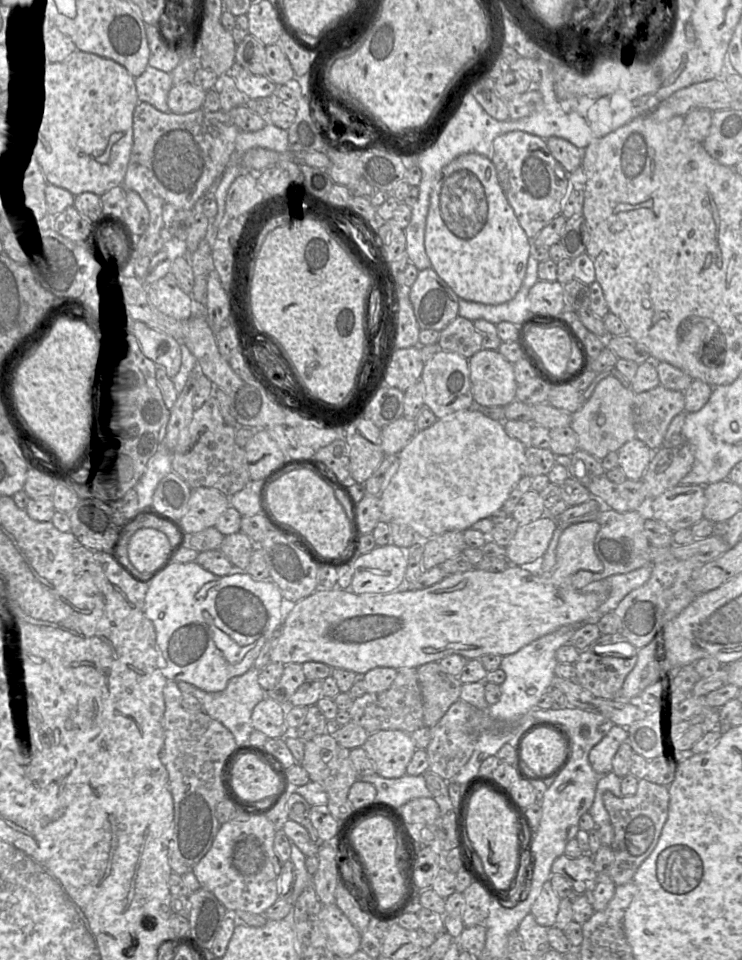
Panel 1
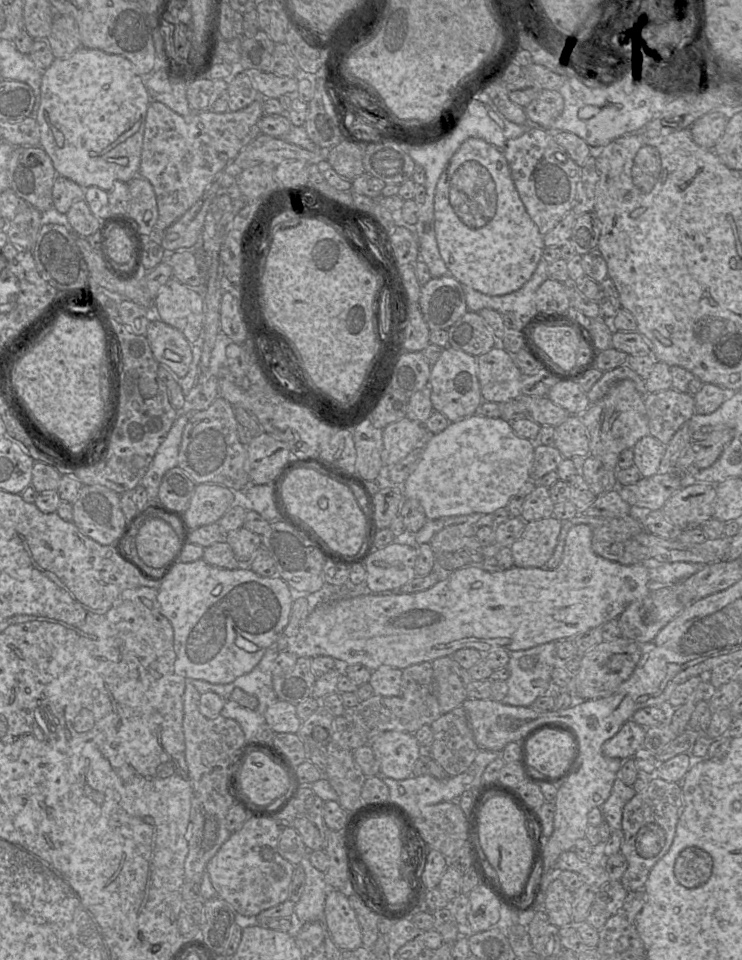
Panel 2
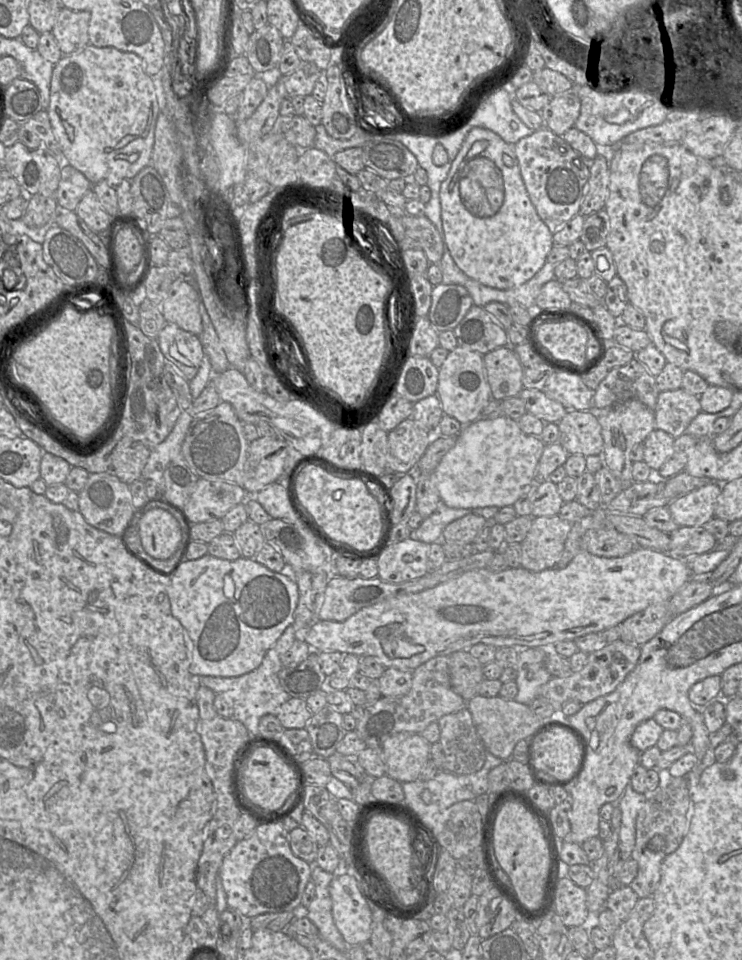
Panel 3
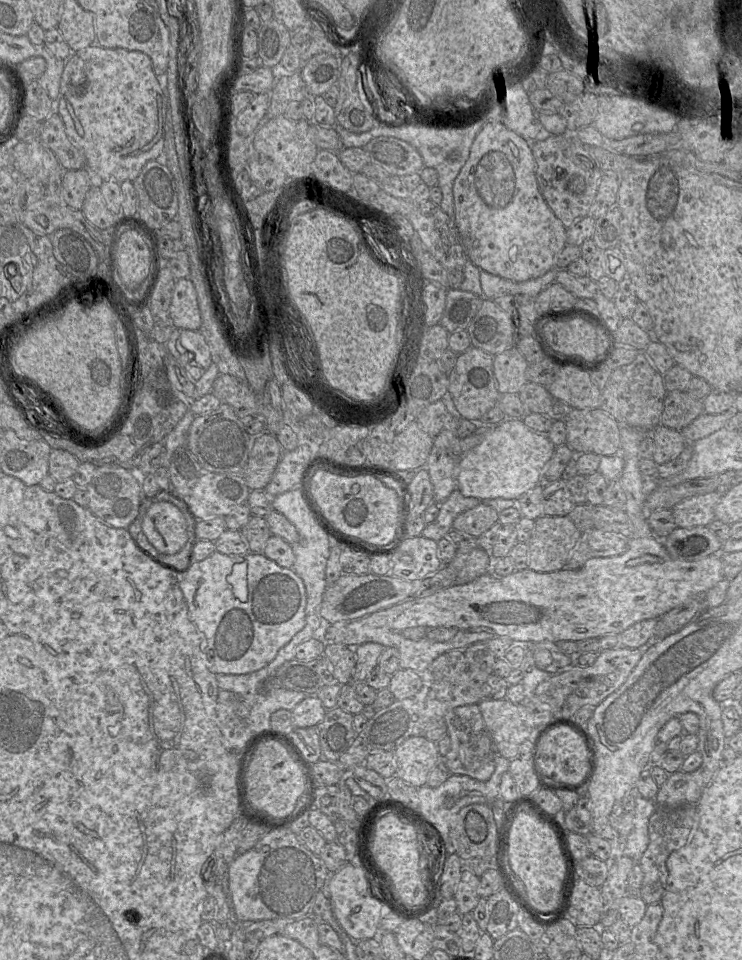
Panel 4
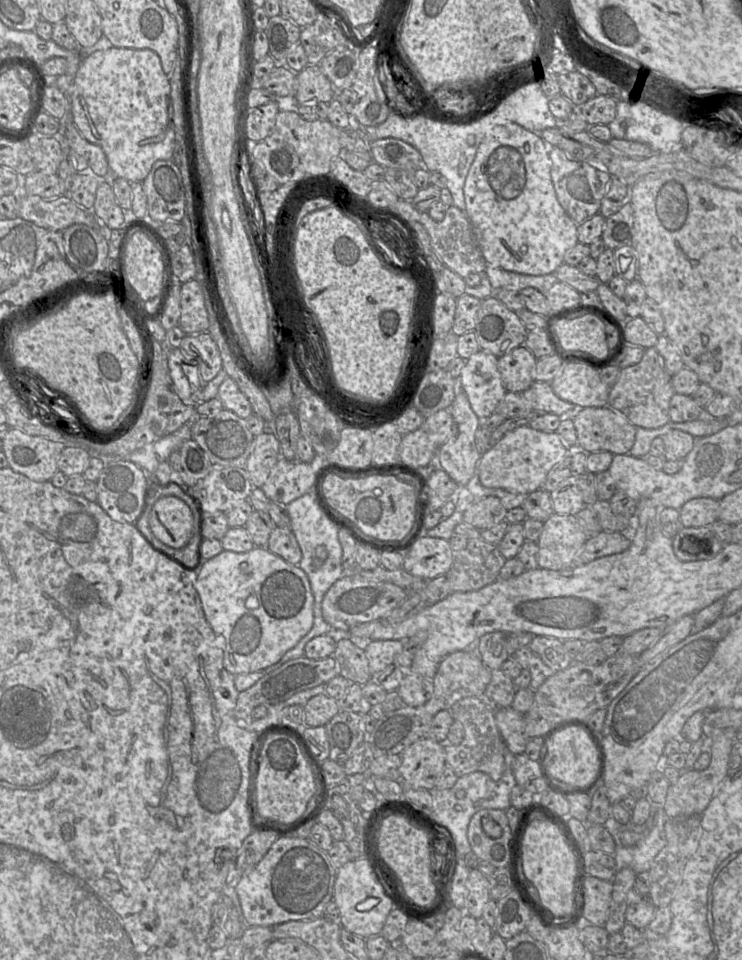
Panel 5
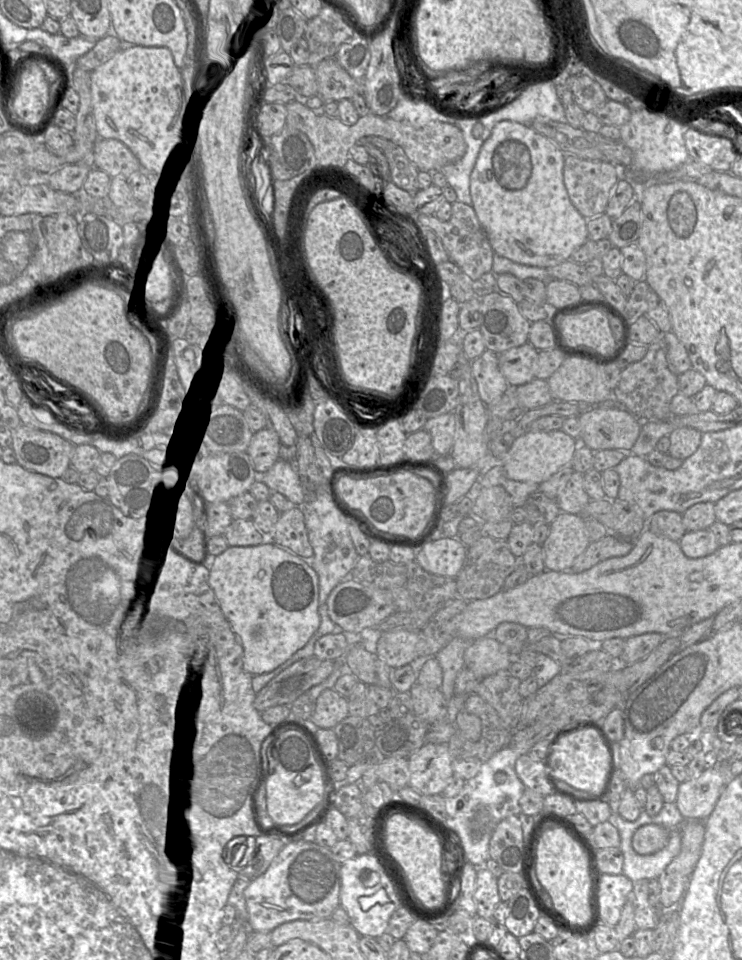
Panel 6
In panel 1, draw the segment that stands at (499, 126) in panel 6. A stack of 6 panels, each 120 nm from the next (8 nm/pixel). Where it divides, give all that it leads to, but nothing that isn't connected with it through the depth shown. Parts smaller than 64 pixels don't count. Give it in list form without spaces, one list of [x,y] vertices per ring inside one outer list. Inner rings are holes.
[[[466,153],[444,166],[433,183],[424,243],[431,267],[460,299],[499,305],[511,300],[521,288],[532,240],[520,226],[503,192],[493,162],[480,154]]]

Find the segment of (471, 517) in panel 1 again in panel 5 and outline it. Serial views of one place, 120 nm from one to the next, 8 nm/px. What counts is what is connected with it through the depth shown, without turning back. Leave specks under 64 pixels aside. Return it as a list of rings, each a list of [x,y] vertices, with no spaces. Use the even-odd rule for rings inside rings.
[[[528,425],[505,434],[492,448],[483,453],[476,474],[486,488],[530,494],[542,487],[550,471],[569,453],[569,448],[556,432],[543,432]]]

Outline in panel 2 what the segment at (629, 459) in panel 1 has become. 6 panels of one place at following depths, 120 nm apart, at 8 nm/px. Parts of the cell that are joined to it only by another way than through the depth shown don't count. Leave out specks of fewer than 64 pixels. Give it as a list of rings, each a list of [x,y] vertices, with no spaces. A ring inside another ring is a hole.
[[[651,435],[641,438],[632,448],[634,465],[639,469],[642,477],[656,475],[662,470],[662,460],[666,445]]]

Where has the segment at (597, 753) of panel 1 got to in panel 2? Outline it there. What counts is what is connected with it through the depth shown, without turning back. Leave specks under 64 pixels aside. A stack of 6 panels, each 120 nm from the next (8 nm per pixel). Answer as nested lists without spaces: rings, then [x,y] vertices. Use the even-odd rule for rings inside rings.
[[[632,720],[627,721],[620,730],[602,746],[604,756],[626,760],[633,758],[643,748],[646,728]]]

